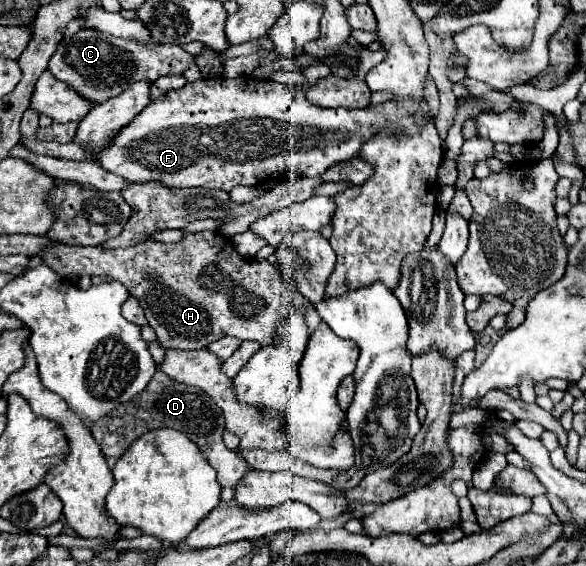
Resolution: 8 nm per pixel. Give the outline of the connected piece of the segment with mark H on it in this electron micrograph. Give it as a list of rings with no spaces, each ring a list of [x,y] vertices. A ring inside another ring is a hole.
[[[201,231],[193,235],[185,235],[179,243],[155,243],[143,241],[141,245],[131,245],[125,249],[101,249],[101,247],[77,247],[77,245],[51,245],[45,253],[39,253],[43,265],[51,267],[65,279],[83,277],[83,275],[107,275],[111,279],[121,281],[129,293],[139,299],[145,317],[163,349],[205,349],[209,343],[217,341],[223,335],[237,337],[241,341],[259,341],[263,347],[271,345],[277,335],[277,325],[281,319],[287,317],[291,307],[301,305],[305,309],[309,329],[317,329],[321,317],[315,313],[315,307],[297,293],[297,287],[281,275],[277,263],[261,261],[261,259],[247,259],[241,257],[231,239],[223,237],[217,231]]]

